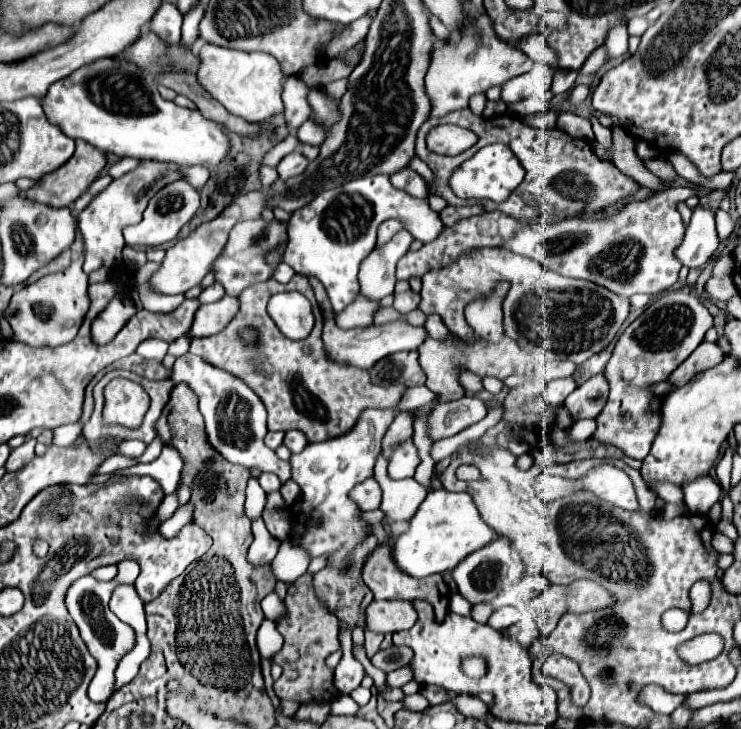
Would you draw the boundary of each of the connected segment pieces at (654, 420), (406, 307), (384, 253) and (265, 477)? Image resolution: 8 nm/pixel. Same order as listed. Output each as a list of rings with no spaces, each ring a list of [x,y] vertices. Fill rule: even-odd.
[[[674,290],[654,300],[622,332],[614,346],[612,358],[604,370],[610,394],[604,410],[596,418],[598,428],[592,438],[620,448],[630,458],[646,458],[662,424],[662,410],[652,408],[652,400],[658,398],[652,386],[668,380],[668,376],[698,348],[708,328],[712,328],[712,316],[692,292]]]
[[[402,292],[402,294],[396,294],[396,298],[394,298],[394,308],[400,312],[400,314],[406,314],[406,312],[412,312],[416,306],[418,306],[418,302],[420,302],[420,294],[416,294],[416,292]]]
[[[398,232],[390,242],[376,246],[360,266],[360,292],[372,300],[380,300],[394,292],[396,262],[410,250],[414,236]]]
[[[260,474],[258,482],[260,482],[260,486],[262,486],[266,492],[276,492],[276,490],[280,490],[280,486],[282,486],[280,478],[274,476],[274,474]]]

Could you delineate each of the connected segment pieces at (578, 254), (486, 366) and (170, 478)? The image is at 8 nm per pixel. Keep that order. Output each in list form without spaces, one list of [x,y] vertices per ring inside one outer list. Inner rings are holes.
[[[678,186],[656,192],[650,200],[632,202],[608,220],[584,220],[582,216],[576,216],[556,224],[528,224],[506,240],[502,248],[528,256],[562,276],[600,284],[624,298],[638,292],[660,294],[678,280],[682,268],[674,258],[674,248],[684,236],[684,224],[676,204],[690,196],[696,196],[692,186]]]
[[[502,284],[498,286],[498,290],[488,298],[488,300],[482,300],[482,302],[472,302],[470,306],[466,306],[466,320],[468,324],[474,328],[474,332],[478,336],[482,336],[478,340],[478,344],[466,344],[462,340],[458,340],[456,336],[446,340],[446,342],[440,342],[440,340],[432,340],[428,338],[420,348],[420,366],[426,374],[426,386],[440,394],[442,400],[440,402],[448,402],[448,400],[458,400],[462,394],[464,394],[464,388],[458,384],[458,374],[456,370],[462,366],[462,368],[468,368],[472,372],[476,372],[478,376],[494,376],[494,378],[506,378],[510,374],[524,374],[528,370],[528,364],[530,364],[530,356],[526,350],[518,348],[518,344],[514,344],[514,340],[506,338],[504,332],[502,332],[502,296],[504,292],[508,290],[508,284]]]
[[[162,448],[162,454],[148,464],[136,464],[124,470],[116,470],[112,474],[96,474],[90,478],[88,484],[104,484],[108,482],[112,476],[142,476],[142,474],[150,474],[158,480],[162,492],[168,496],[178,488],[178,480],[180,480],[180,470],[182,470],[182,458],[180,454],[176,454],[176,450],[172,448]]]

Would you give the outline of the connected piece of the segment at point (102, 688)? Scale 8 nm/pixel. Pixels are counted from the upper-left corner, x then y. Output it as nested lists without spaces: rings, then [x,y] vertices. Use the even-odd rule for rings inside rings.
[[[124,560],[118,564],[118,576],[110,582],[100,582],[96,580],[94,576],[82,576],[78,578],[70,588],[68,588],[68,594],[66,594],[66,608],[74,620],[74,624],[78,626],[80,630],[80,636],[82,640],[86,642],[90,654],[98,660],[98,672],[96,676],[92,678],[90,686],[88,686],[88,698],[92,702],[106,702],[110,696],[112,696],[112,686],[114,686],[114,670],[120,662],[120,658],[130,652],[136,644],[136,634],[134,630],[124,624],[120,618],[116,618],[110,608],[108,608],[108,600],[110,600],[110,594],[114,590],[116,584],[132,584],[140,574],[140,568],[138,568],[138,562],[136,560]]]

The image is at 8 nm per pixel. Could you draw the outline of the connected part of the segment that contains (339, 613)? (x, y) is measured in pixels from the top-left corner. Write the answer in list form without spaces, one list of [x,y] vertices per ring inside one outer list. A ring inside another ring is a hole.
[[[376,534],[374,536],[368,536],[362,546],[358,546],[354,550],[354,566],[348,570],[348,572],[336,572],[336,570],[330,570],[330,568],[324,568],[318,572],[318,598],[326,604],[326,608],[330,608],[336,618],[340,620],[340,624],[346,624],[348,630],[352,632],[356,626],[366,626],[366,608],[368,604],[374,600],[372,598],[372,592],[370,588],[364,584],[362,580],[362,568],[364,568],[364,562],[368,558],[370,552],[374,552],[384,540],[378,538]]]

